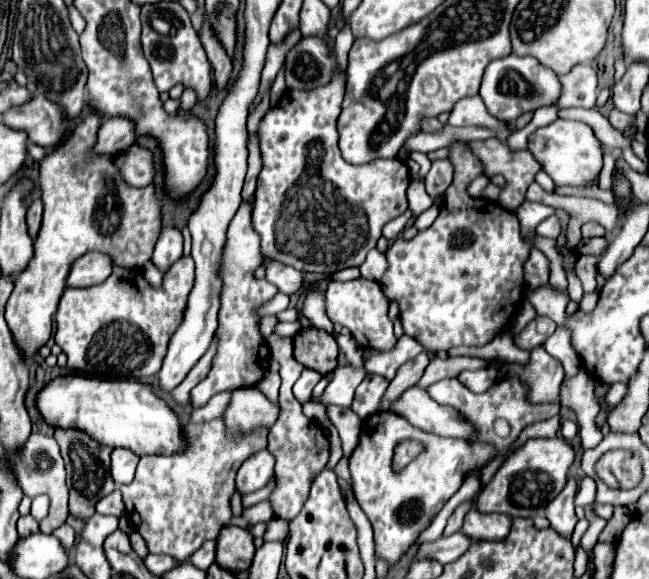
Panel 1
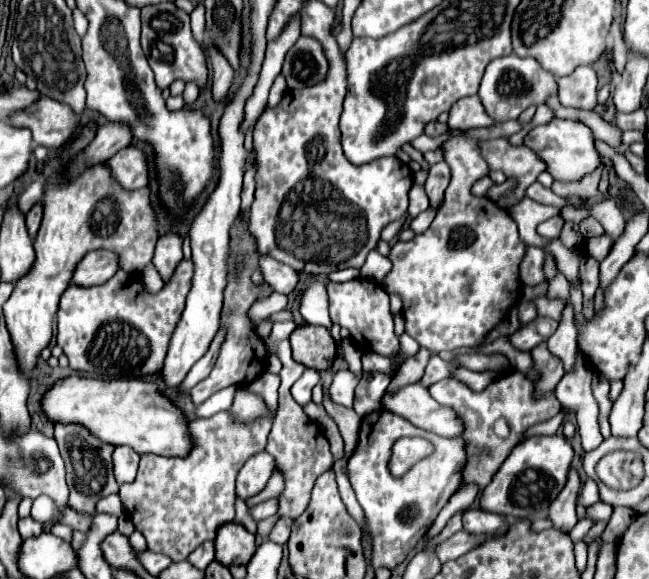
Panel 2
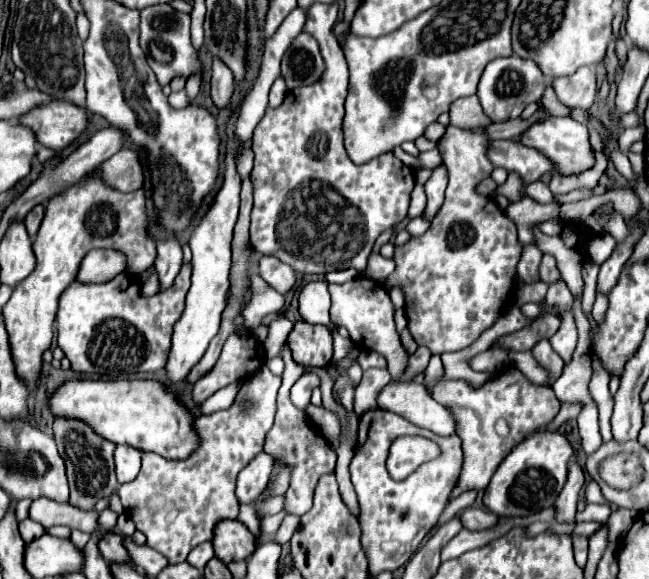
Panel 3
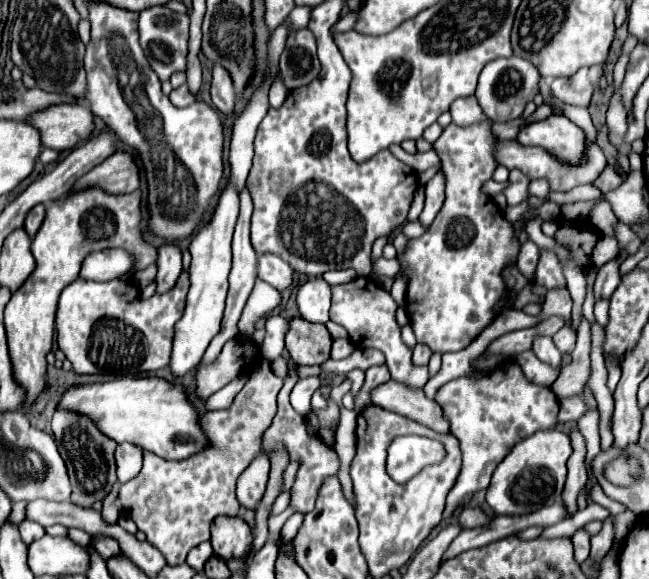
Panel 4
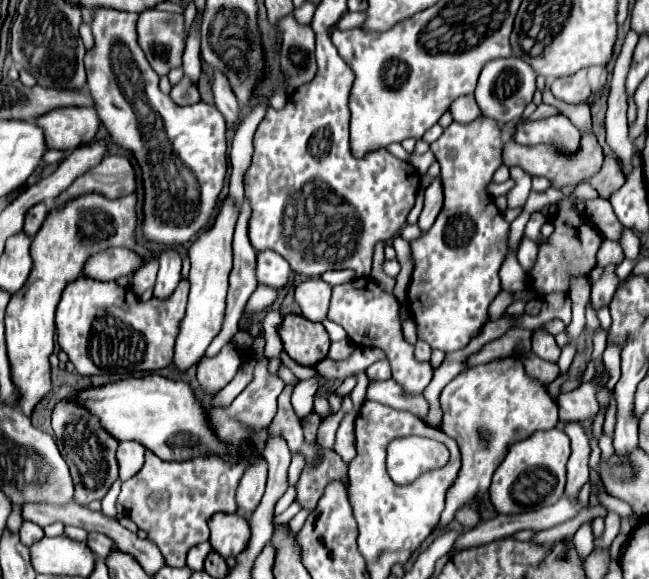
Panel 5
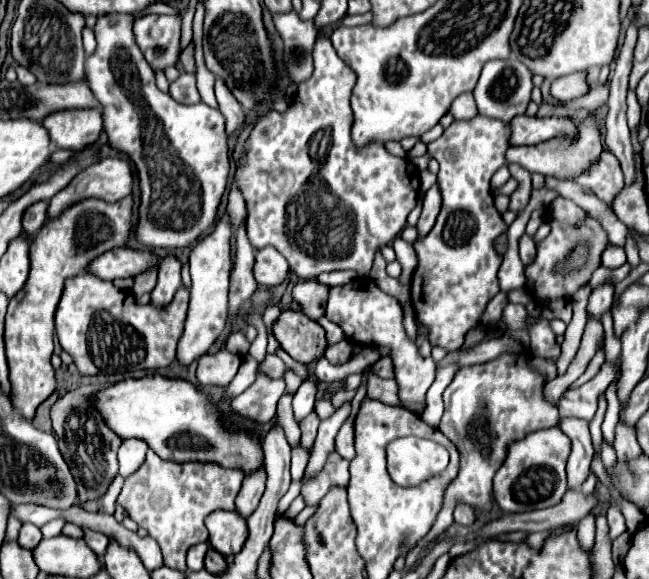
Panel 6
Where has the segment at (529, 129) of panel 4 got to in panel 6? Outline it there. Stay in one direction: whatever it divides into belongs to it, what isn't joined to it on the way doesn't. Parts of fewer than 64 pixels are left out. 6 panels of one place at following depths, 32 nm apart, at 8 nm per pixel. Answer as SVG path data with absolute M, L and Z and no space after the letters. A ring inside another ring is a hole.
M518 116L510 124L510 144L540 144L552 138L572 136L576 138L576 126L570 118L534 118L534 116Z

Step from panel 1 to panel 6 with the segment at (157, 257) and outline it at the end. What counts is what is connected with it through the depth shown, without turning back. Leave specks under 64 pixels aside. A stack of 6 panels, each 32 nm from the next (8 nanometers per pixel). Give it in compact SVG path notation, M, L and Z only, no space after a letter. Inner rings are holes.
M172 254L160 258L160 268L158 268L158 284L152 290L152 302L156 306L164 306L172 300L176 290L180 288L180 260Z

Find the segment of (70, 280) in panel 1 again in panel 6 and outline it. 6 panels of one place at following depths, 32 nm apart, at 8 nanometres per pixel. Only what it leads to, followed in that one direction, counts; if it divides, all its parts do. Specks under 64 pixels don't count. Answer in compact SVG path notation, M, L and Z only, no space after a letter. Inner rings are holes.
M112 248L92 260L88 264L88 272L94 276L100 276L102 280L116 280L116 278L128 278L144 272L146 268L158 264L158 258L152 252L132 250L132 248Z

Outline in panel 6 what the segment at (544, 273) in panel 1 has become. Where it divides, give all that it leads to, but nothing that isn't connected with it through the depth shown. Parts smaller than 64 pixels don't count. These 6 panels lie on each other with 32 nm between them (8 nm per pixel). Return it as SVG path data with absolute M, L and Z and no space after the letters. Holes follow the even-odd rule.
M522 236L520 238L520 260L522 260L522 264L532 264L532 260L536 258L536 244L534 244L534 240L530 238L530 236Z

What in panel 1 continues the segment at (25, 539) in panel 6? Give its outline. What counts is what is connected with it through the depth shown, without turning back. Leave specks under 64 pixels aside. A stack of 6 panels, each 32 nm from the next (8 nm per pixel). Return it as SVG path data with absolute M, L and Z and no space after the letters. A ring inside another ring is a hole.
M20 516L18 518L18 534L28 536L32 532L38 532L38 522L32 516Z

